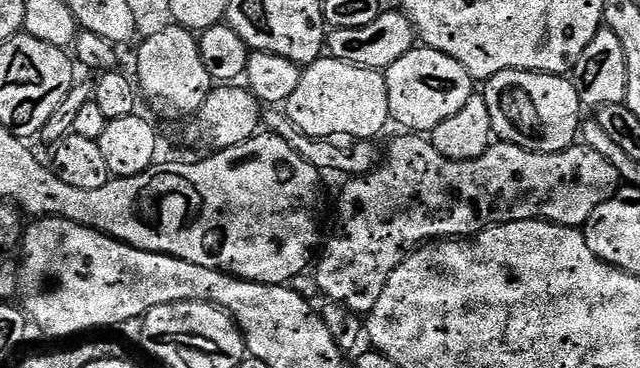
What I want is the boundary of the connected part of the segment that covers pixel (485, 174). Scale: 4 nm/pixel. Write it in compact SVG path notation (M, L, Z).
M401 132L398 135L398 138L390 144L389 151L386 154L384 151L376 169L367 174L350 177L346 181L349 183L342 188L341 195L337 198L337 227L334 228L333 235L330 238L328 235L327 241L315 262L315 270L317 266L317 286L326 294L324 297L330 302L343 304L349 310L354 310L355 313L362 316L367 316L373 311L375 300L379 300L391 272L395 272L395 268L399 268L399 264L405 259L406 254L416 250L417 247L434 240L467 238L483 232L489 226L502 226L504 222L522 222L532 218L553 222L556 226L581 228L584 227L586 220L591 216L591 212L595 212L595 208L599 208L599 204L606 202L622 185L620 172L611 164L607 164L607 160L603 160L603 156L599 156L599 152L595 152L584 144L568 146L563 152L544 154L543 152L524 150L510 142L498 141L490 150L483 152L483 156L479 156L475 160L447 160L447 156L443 156L443 152L439 152L434 148L428 137L417 132Z

